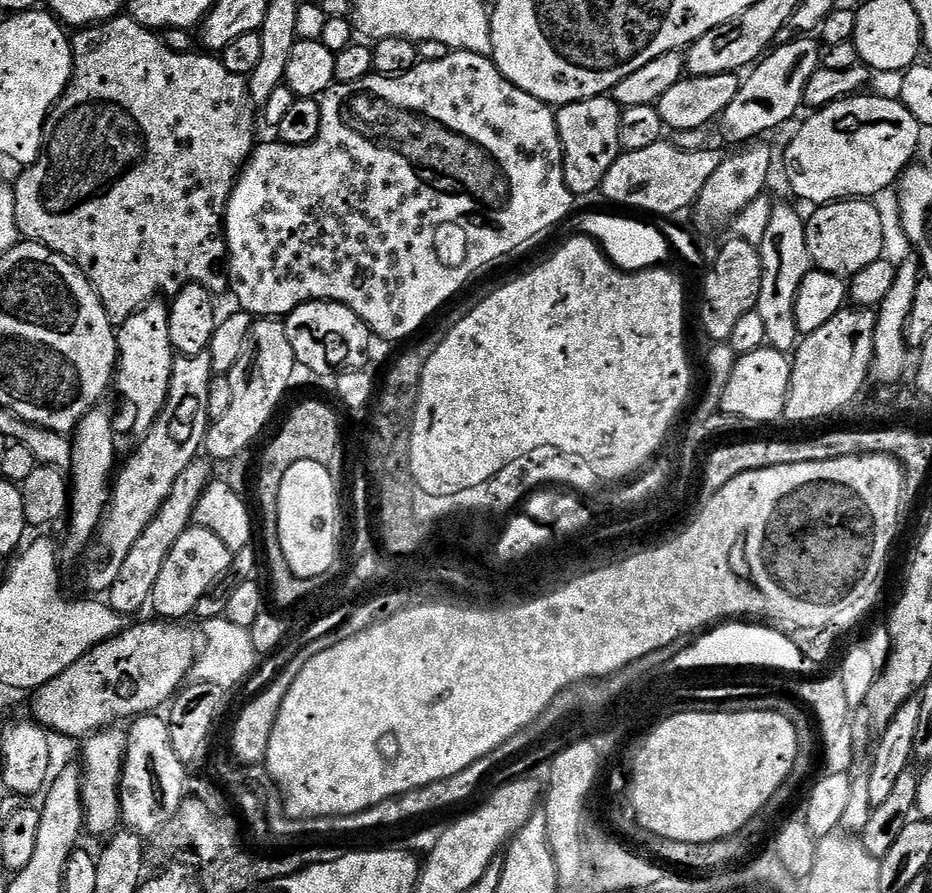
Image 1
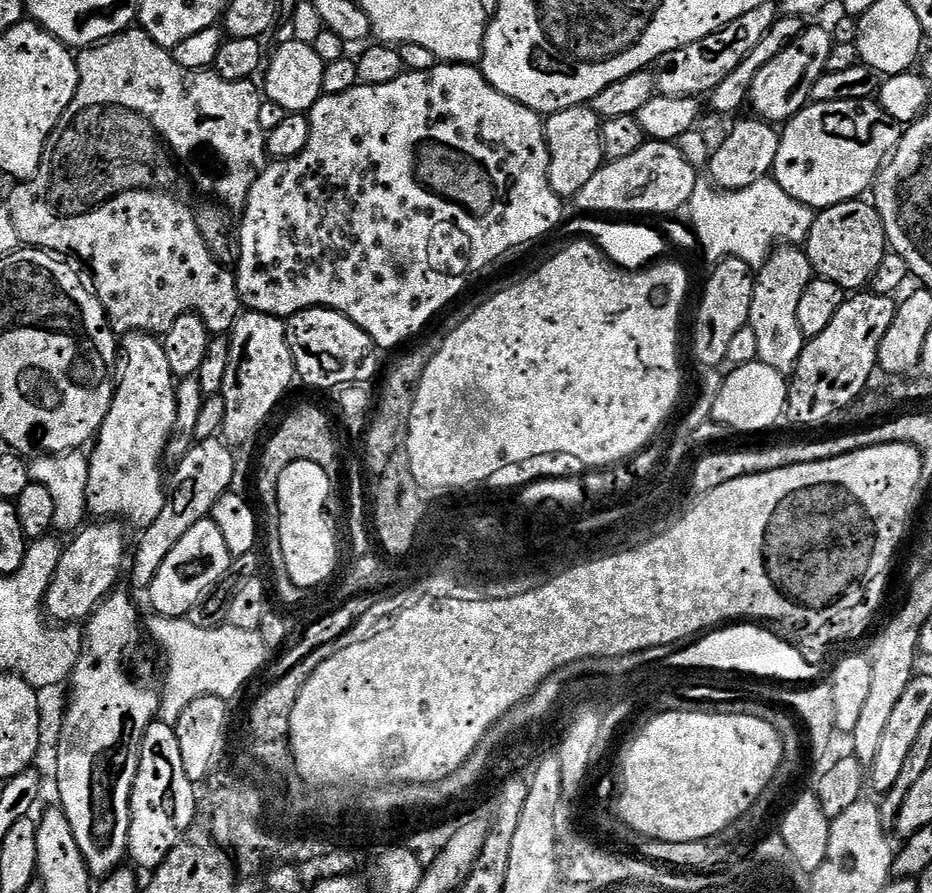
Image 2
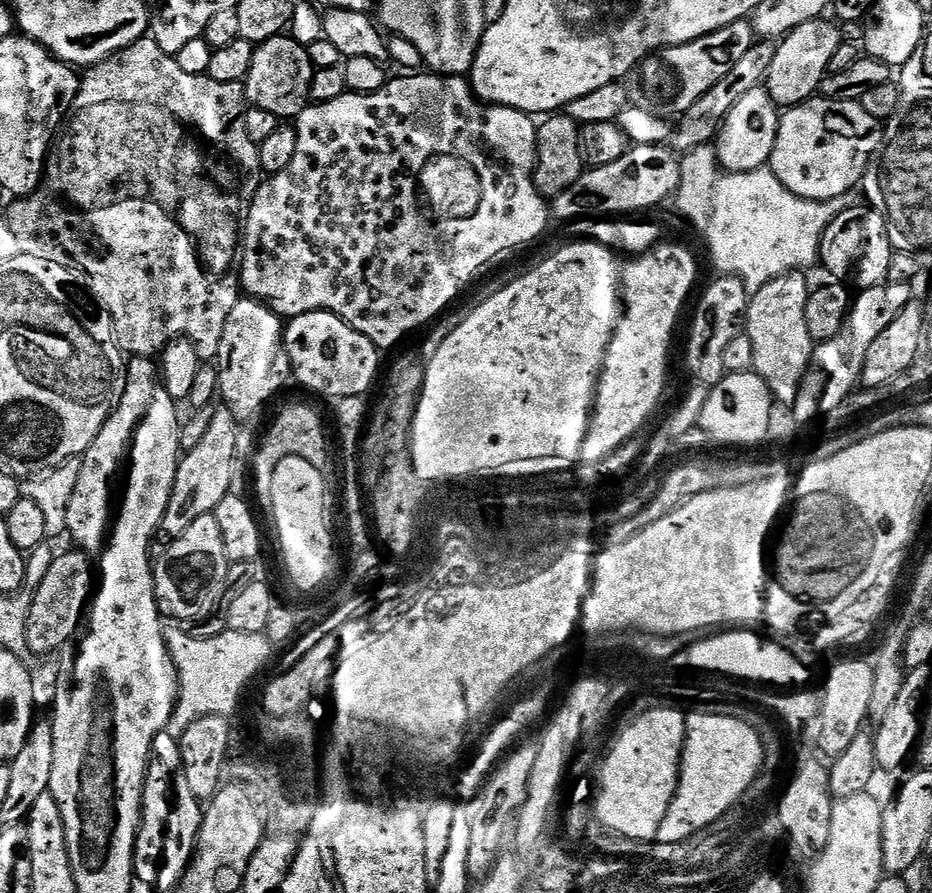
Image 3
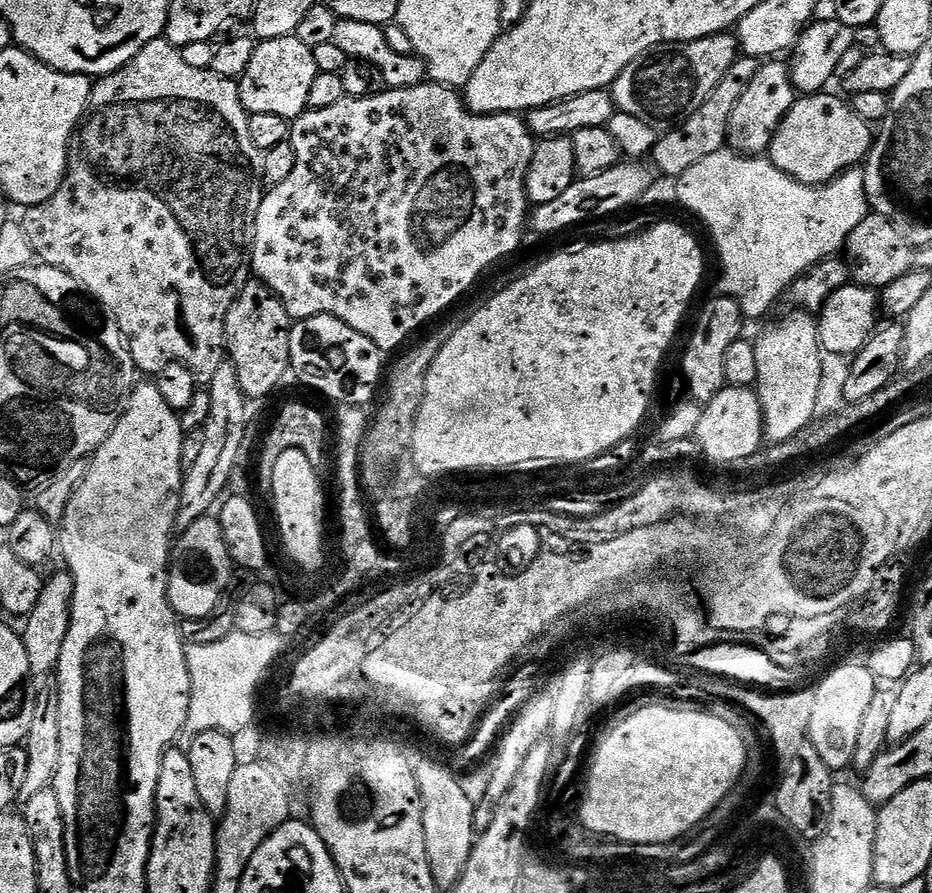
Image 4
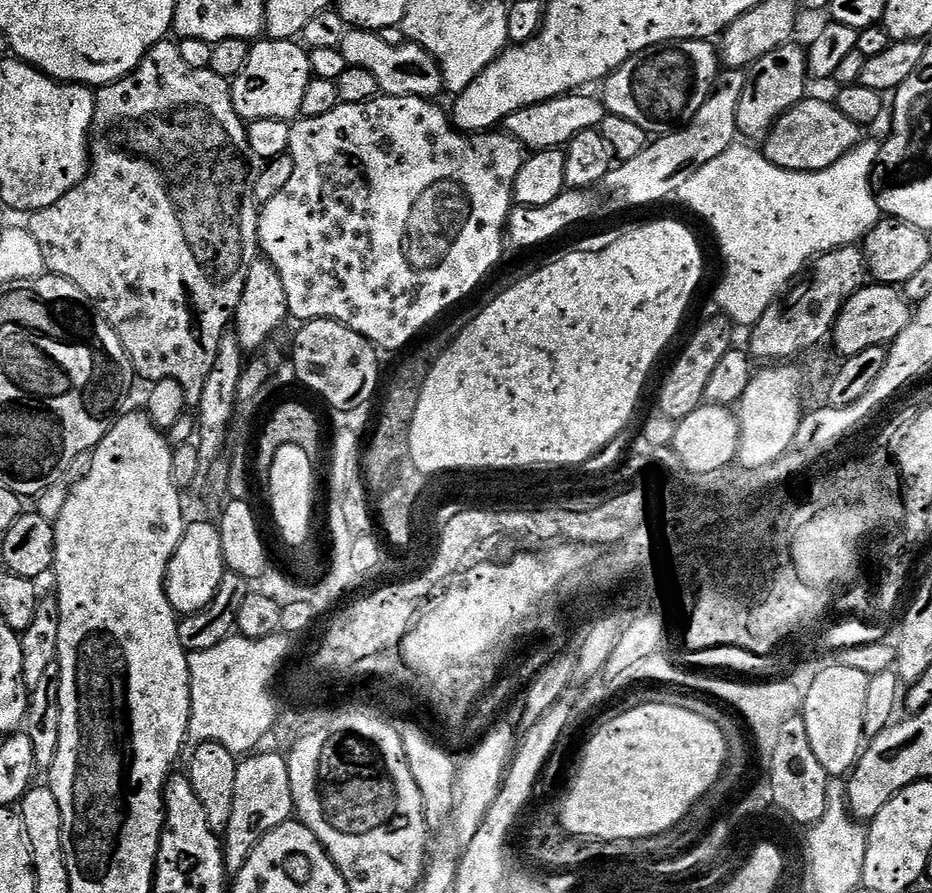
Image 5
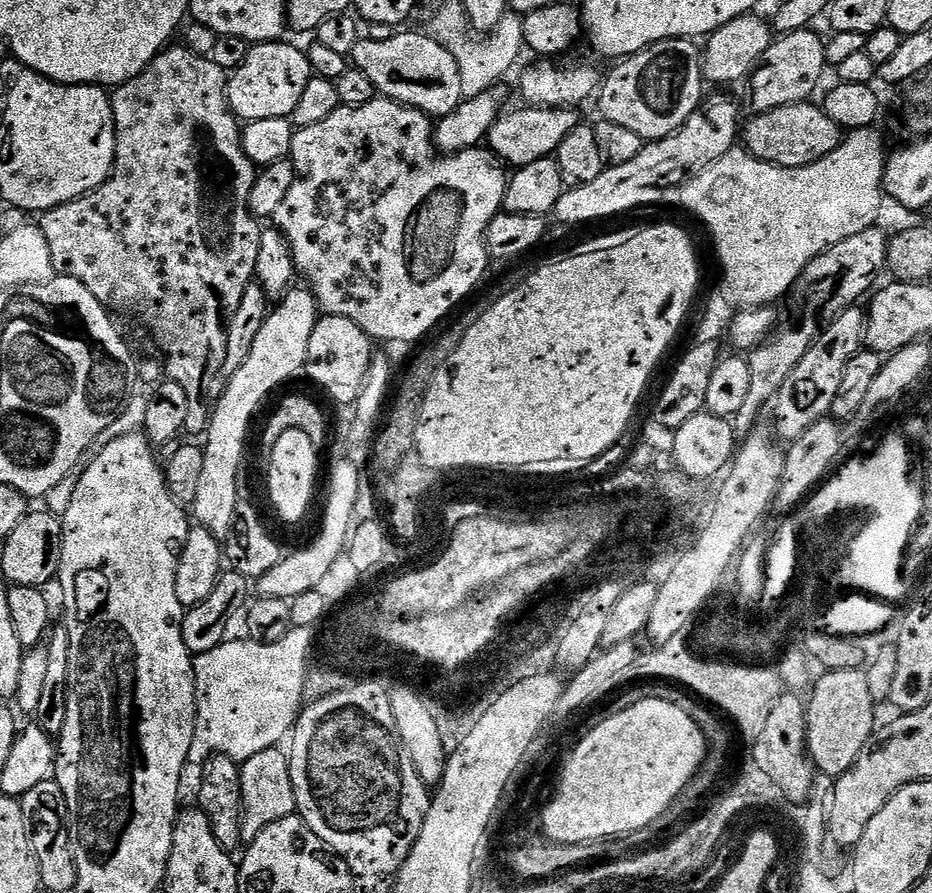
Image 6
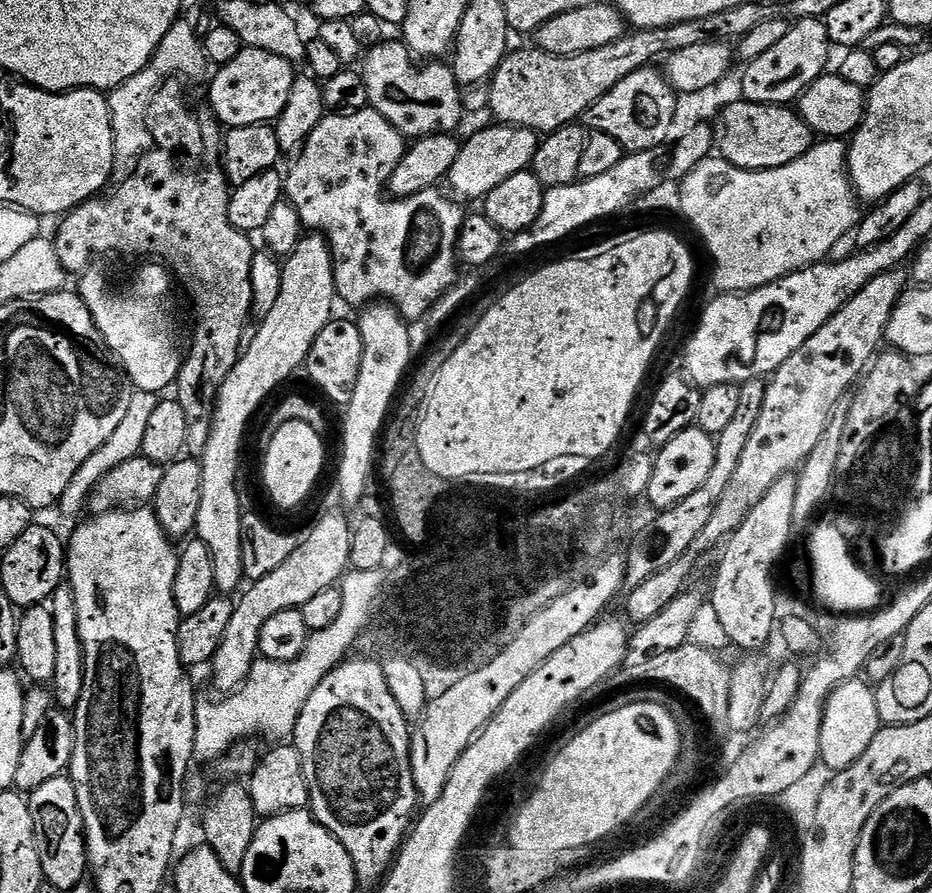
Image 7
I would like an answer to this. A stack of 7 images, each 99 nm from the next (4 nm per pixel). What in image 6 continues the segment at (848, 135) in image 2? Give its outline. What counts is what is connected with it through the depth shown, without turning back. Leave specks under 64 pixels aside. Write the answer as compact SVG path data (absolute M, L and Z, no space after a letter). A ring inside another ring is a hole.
M819 103L791 104L778 110L758 112L742 124L742 144L757 160L777 164L779 168L810 166L840 145L842 129L832 121Z

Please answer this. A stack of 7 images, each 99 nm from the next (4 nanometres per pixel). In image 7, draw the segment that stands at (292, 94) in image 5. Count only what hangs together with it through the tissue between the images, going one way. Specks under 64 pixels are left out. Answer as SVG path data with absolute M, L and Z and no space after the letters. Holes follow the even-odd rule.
M245 46L234 62L215 69L216 77L208 88L213 114L224 123L225 129L275 122L286 106L286 98L290 98L290 86L296 81L297 73L292 72L292 68L291 60L261 48Z

